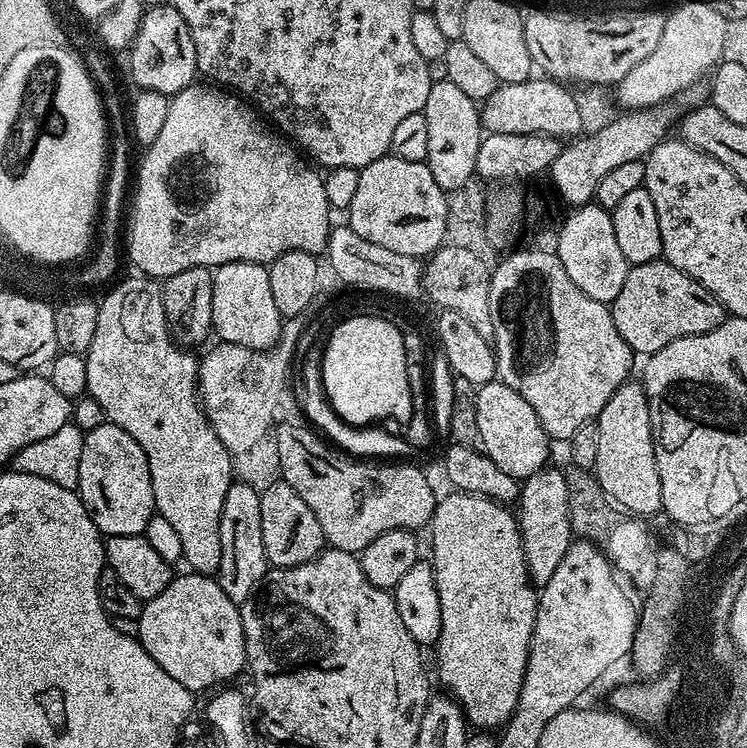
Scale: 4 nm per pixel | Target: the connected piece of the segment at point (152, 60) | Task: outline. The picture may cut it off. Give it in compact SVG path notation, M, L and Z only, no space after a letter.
M171 2L145 7L138 34L126 52L126 72L137 89L154 90L169 98L183 88L193 87L195 80L192 79L198 76L194 38L190 38L186 18L178 14Z

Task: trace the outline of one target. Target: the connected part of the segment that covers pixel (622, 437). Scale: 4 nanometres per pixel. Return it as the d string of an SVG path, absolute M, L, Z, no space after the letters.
M629 382L602 406L594 421L598 438L598 454L594 475L602 490L614 498L625 512L636 517L657 515L663 509L662 482L658 482L658 462L654 458L654 442L650 426L650 406L643 383Z

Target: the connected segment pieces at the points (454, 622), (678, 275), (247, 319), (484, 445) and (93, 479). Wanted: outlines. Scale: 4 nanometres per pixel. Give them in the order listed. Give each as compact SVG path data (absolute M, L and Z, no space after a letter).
M455 490L449 491L449 493L449 496L441 495L437 499L436 509L430 521L430 529L432 528L432 557L430 557L430 563L438 586L438 602L442 606L442 630L434 645L436 672L440 675L441 682L448 687L445 688L447 695L451 696L460 705L460 709L464 711L465 720L473 729L500 730L507 725L510 717L516 713L518 700L522 694L522 682L528 665L528 651L532 645L532 635L534 634L538 592L533 585L531 576L528 574L524 547L520 537L520 526L513 509L499 504L498 501L490 499L489 496L473 496L471 492L457 492Z
M663 258L631 265L626 283L610 307L618 334L626 338L626 346L630 346L634 354L641 352L644 358L653 356L662 346L670 346L670 342L678 338L714 330L726 318L722 302L718 302L706 286Z
M254 262L222 264L212 274L212 327L215 335L226 343L264 350L275 347L280 337L282 318L270 290L265 265Z
M497 378L489 384L479 385L476 389L476 413L478 414L478 444L490 458L510 478L524 481L530 474L540 472L549 463L548 444L550 437L538 422L538 414L530 407L530 402L518 394L518 390L510 390Z
M105 422L84 433L82 462L78 462L78 491L94 526L105 537L118 534L142 536L156 512L150 466L146 454L126 430Z

